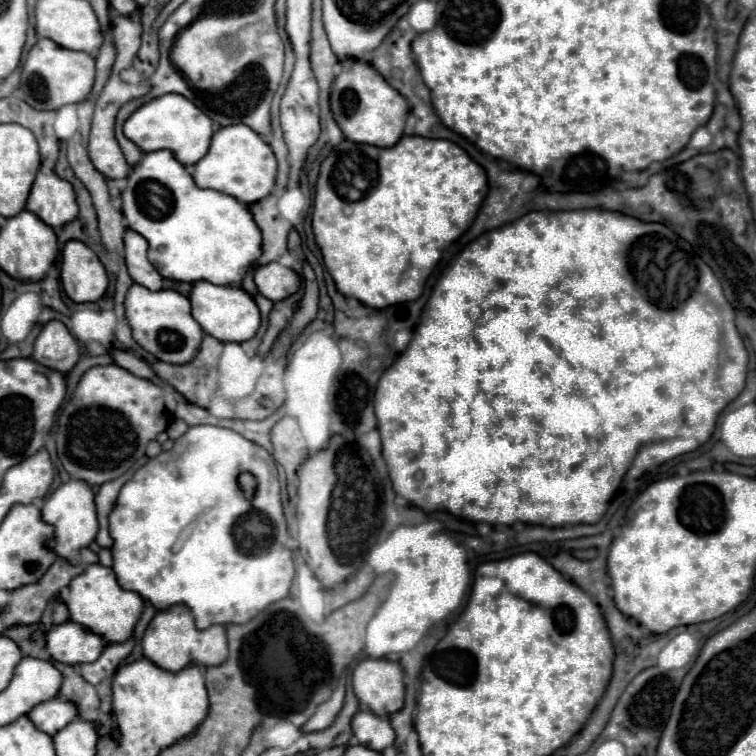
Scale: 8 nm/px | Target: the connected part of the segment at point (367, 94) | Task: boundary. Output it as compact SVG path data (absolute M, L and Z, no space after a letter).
M356 59L342 61L342 73L336 77L330 91L330 107L344 137L352 143L368 143L376 147L392 147L404 133L408 103L392 89L372 65Z

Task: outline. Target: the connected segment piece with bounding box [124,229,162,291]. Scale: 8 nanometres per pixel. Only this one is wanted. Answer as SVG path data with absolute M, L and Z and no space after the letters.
M128 229L124 235L124 243L126 243L126 253L124 253L126 267L128 267L132 281L150 289L150 291L162 289L162 277L146 257L148 241L140 233Z

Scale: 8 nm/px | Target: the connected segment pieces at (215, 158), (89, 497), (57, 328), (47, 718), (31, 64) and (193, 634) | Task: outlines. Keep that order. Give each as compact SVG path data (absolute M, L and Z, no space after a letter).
M228 125L214 133L210 151L194 165L194 181L198 187L208 187L236 197L248 205L268 197L276 183L276 157L272 147L254 133L248 125Z
M70 479L68 483L62 483L50 497L44 499L42 505L42 517L46 523L54 525L54 539L50 541L50 549L58 557L70 559L70 553L82 547L88 547L96 533L98 533L98 519L96 519L96 505L94 505L94 491L86 481Z
M54 319L54 321L46 323L44 329L40 331L40 335L34 343L32 359L50 369L68 373L80 359L80 345L70 335L66 325L62 321Z
M60 695L52 697L52 701L44 701L40 705L44 705L44 707L34 707L28 713L28 717L40 731L44 731L48 735L56 735L60 729L64 729L70 721L74 721L78 717L76 705L72 705L72 701L64 701Z
M40 39L28 53L22 65L24 101L34 109L60 109L62 105L82 101L94 83L94 57L80 51L70 51L54 41Z
M172 605L168 609L156 611L150 625L142 637L144 657L154 661L162 669L180 671L188 663L198 665L220 665L228 657L228 643L226 643L226 627L224 625L210 625L208 629L200 631L194 625L194 617L190 615L186 605Z

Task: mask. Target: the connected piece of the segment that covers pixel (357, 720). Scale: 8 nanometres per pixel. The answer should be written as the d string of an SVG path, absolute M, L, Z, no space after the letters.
M358 711L352 717L352 731L360 745L376 749L378 753L394 743L394 729L388 717L378 717L370 711Z

